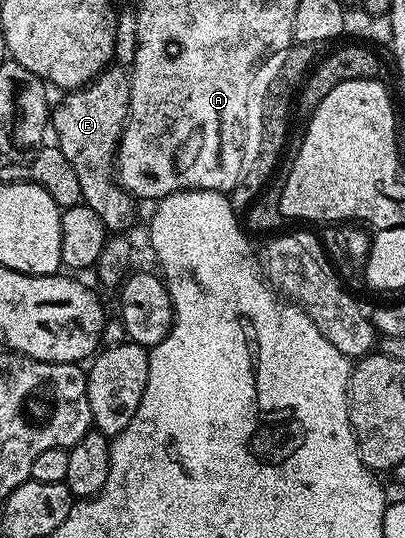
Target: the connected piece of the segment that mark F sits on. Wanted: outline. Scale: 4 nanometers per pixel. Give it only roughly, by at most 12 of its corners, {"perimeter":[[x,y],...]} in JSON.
{"perimeter":[[127,70],[67,92],[49,124],[82,201],[118,235],[135,198],[116,180]]}

